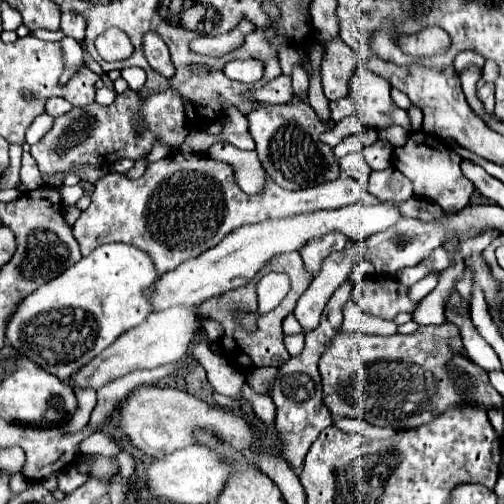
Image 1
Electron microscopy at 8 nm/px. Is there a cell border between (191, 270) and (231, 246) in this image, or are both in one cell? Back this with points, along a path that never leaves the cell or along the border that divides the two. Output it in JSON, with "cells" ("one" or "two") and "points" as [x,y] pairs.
{"cells":"one","points":[[211,256]]}

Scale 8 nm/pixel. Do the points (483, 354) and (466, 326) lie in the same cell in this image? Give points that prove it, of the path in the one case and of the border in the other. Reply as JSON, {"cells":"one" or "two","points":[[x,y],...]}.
{"cells":"one","points":[[470,343]]}

